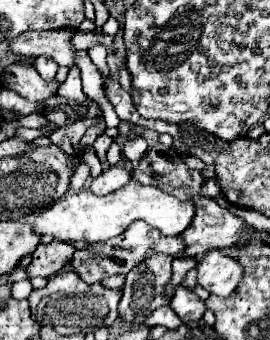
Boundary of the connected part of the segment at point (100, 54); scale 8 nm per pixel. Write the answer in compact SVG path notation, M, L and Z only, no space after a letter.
M95 45L88 50L88 54L92 60L92 62L98 66L98 70L102 74L103 84L106 81L106 78L110 77L110 71L107 67L106 57L107 57L107 50L106 47L103 45Z

